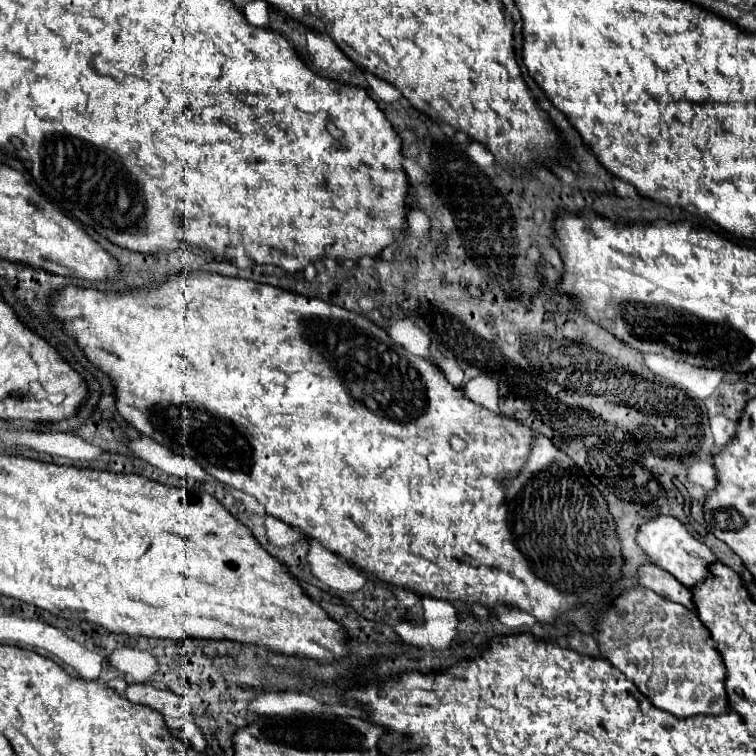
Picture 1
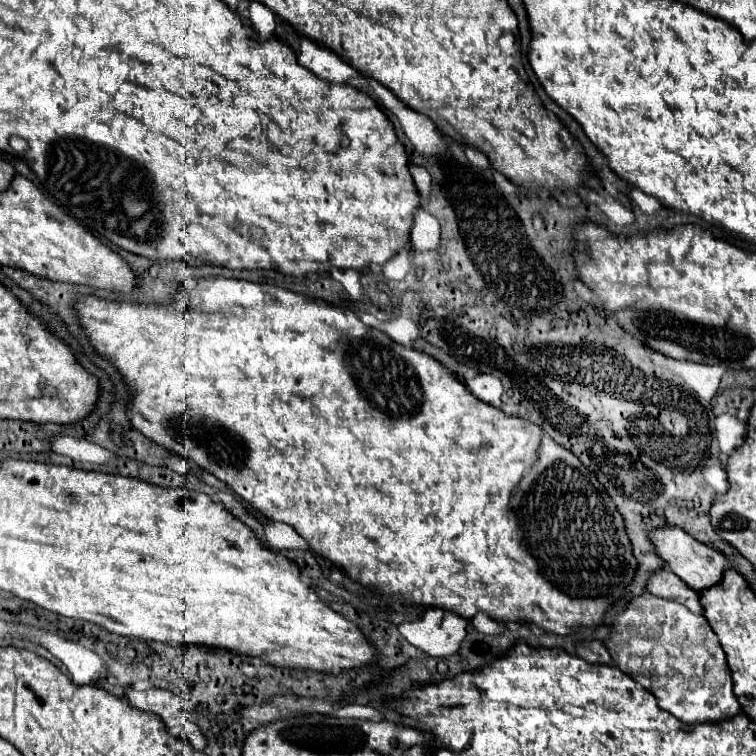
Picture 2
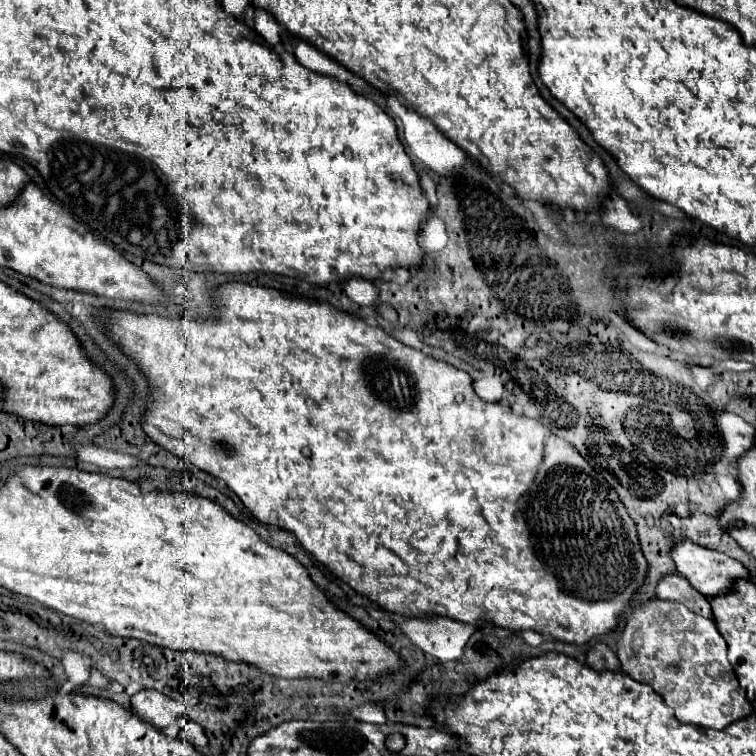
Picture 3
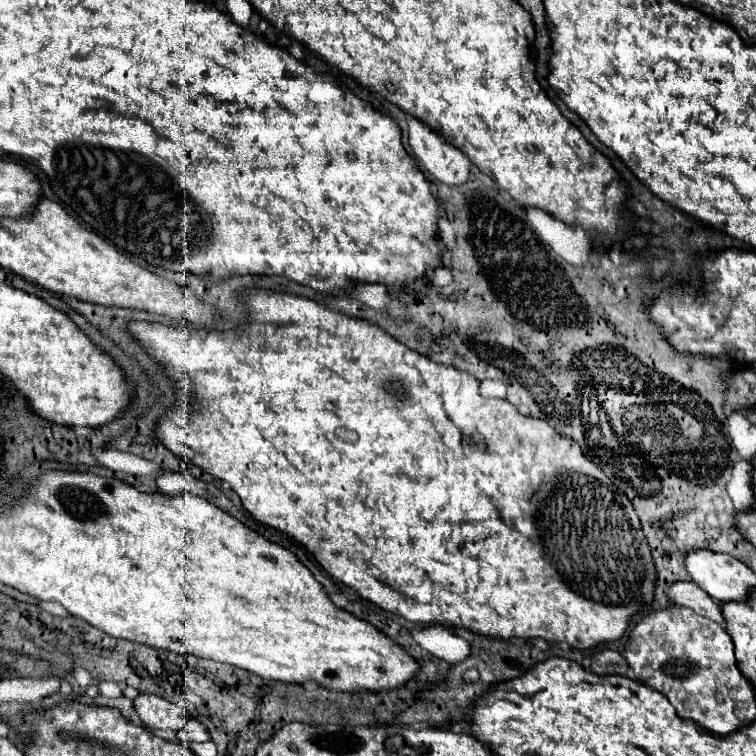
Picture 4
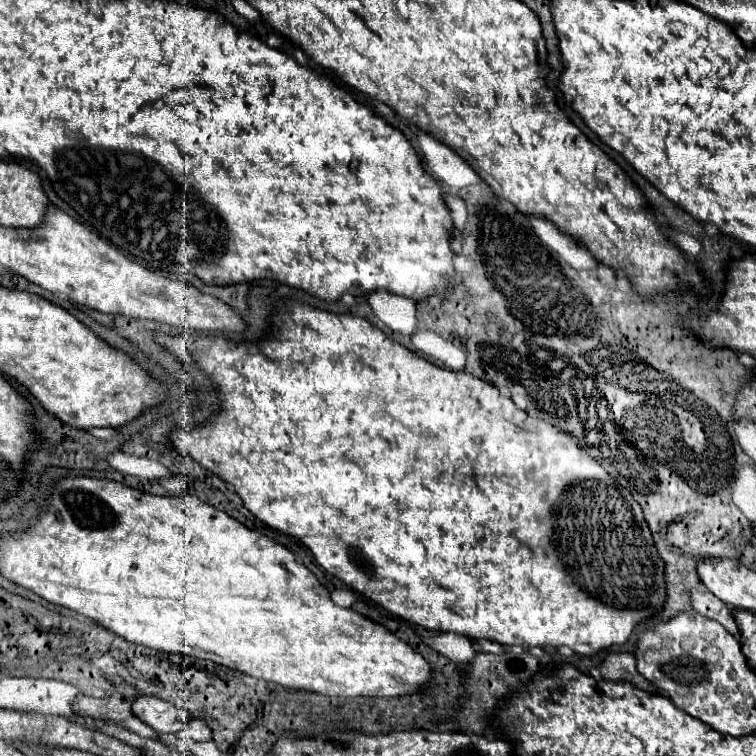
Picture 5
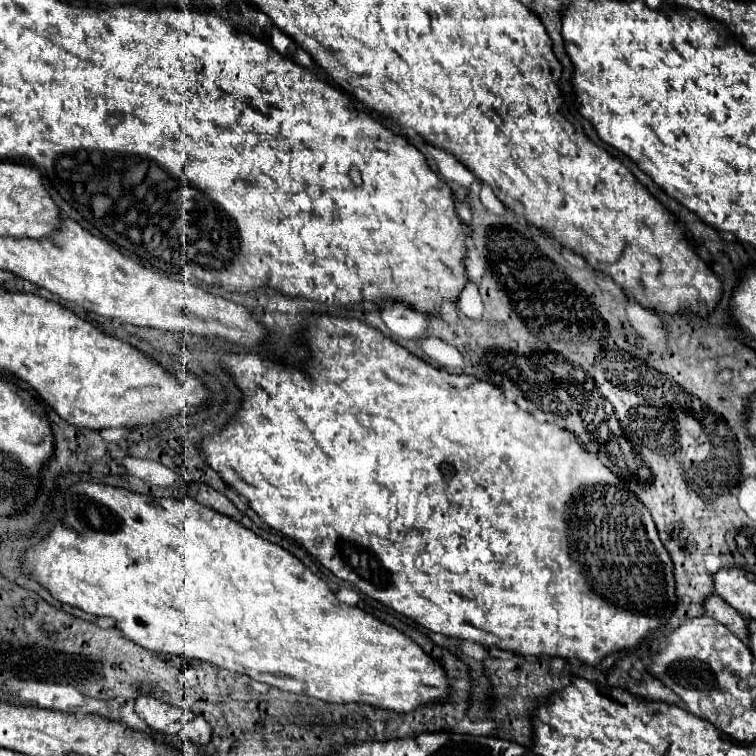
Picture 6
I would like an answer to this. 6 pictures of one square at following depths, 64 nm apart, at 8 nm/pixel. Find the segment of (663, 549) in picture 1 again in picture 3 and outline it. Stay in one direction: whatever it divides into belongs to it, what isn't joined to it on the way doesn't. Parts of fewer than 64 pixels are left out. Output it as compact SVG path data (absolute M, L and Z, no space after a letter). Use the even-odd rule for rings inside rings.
M688 540L674 546L672 556L674 556L676 570L680 572L680 576L684 576L698 592L702 592L708 598L714 598L714 596L720 596L720 594L730 594L736 580L750 580L750 572L738 560L732 560L730 556L726 556L718 550L698 546L698 544L688 542Z

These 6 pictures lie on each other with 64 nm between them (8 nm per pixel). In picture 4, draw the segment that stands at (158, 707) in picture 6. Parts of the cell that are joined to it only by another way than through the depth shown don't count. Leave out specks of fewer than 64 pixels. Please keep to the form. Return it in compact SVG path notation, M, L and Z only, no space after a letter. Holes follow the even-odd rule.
M140 694L134 698L134 708L142 720L142 724L150 730L182 730L188 716L186 712L176 706L174 702L168 702L154 694Z

